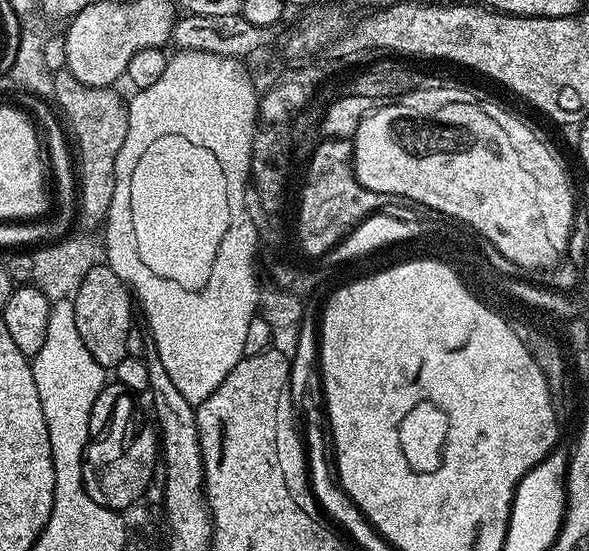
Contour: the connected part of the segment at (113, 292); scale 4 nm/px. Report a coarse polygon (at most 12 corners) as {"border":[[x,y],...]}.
{"border":[[96,263],[70,306],[93,362],[128,356],[134,297],[124,277]]}

